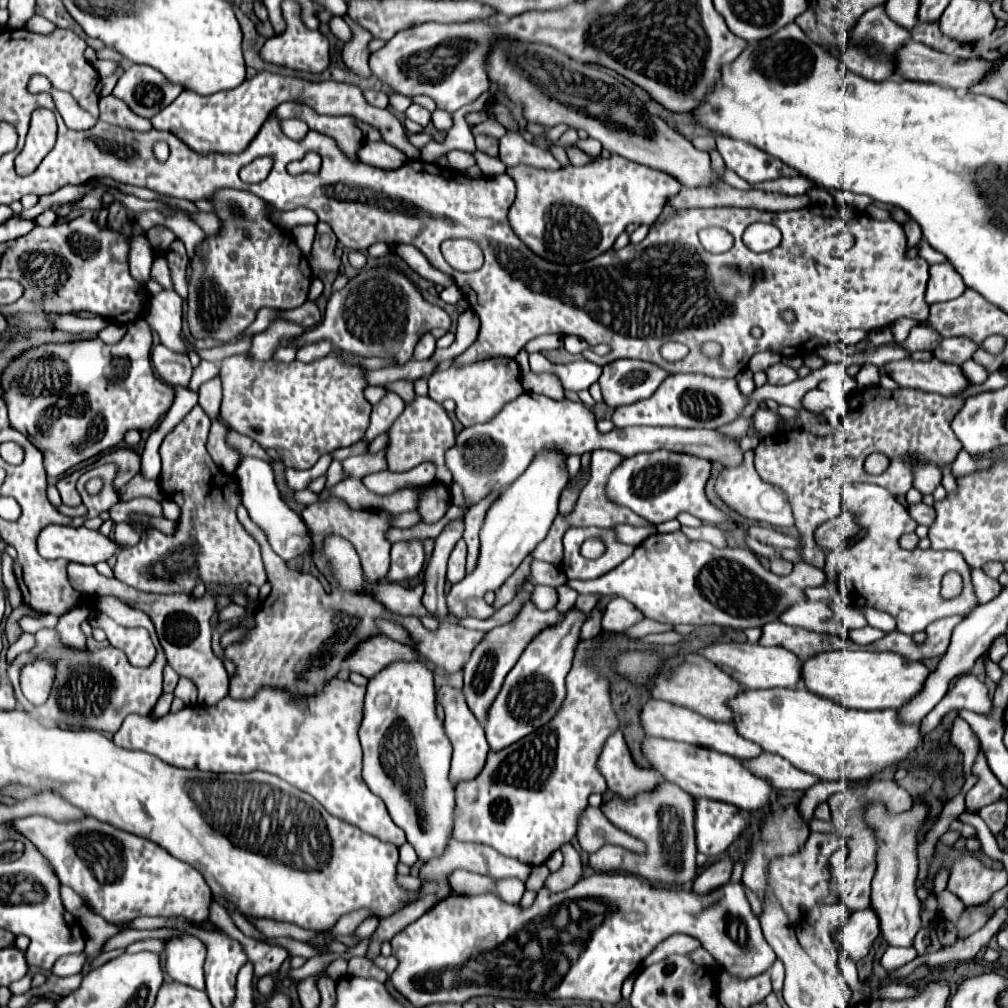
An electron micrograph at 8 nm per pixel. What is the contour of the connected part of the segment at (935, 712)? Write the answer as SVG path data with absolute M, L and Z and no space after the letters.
M964 673L956 679L956 683L950 687L950 691L944 695L944 699L922 719L924 731L932 731L940 725L942 717L950 711L968 709L974 713L988 715L992 711L992 699L988 697L988 687L972 673Z

